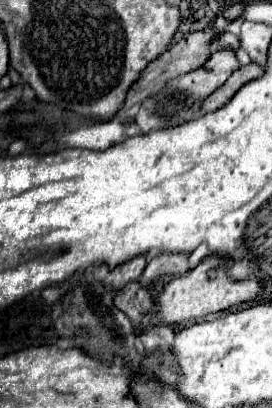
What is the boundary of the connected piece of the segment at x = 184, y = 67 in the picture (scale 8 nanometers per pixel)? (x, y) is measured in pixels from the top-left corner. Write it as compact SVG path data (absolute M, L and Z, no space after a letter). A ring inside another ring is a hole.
M212 23L212 27L210 27L210 29L184 35L178 43L174 43L174 45L172 45L168 51L164 51L158 59L150 61L150 63L148 63L148 67L140 73L140 79L138 79L138 81L134 81L134 83L132 83L132 87L128 89L128 95L126 95L126 99L124 99L122 107L120 107L120 111L116 113L116 117L124 115L130 107L134 107L134 105L142 103L144 99L148 99L150 95L154 95L156 91L160 91L160 87L162 87L166 81L170 81L172 77L178 77L178 75L182 75L182 73L186 73L186 71L192 71L194 67L200 67L200 65L208 59L210 43L212 43L212 39L214 39L214 37L216 37L216 33L218 33L218 29L216 29L216 25L214 25L214 23ZM210 29L214 29L214 33L210 33Z

